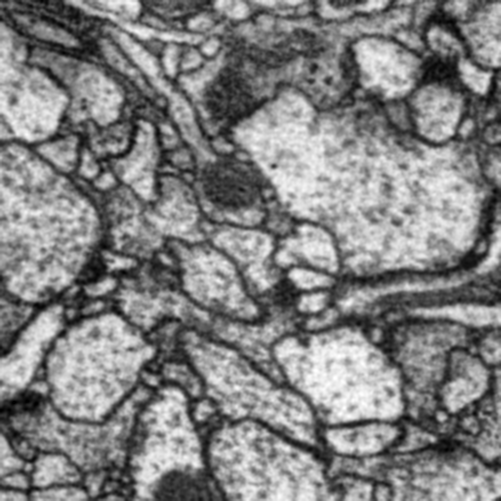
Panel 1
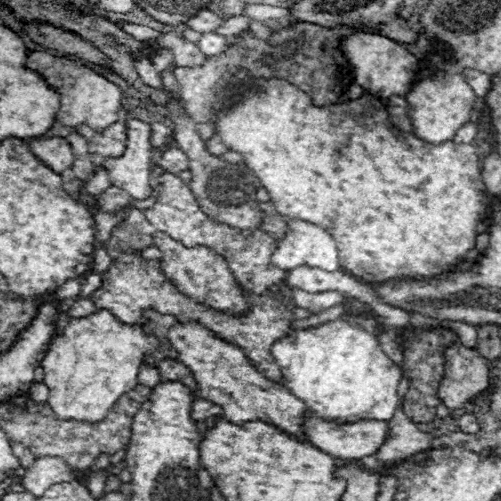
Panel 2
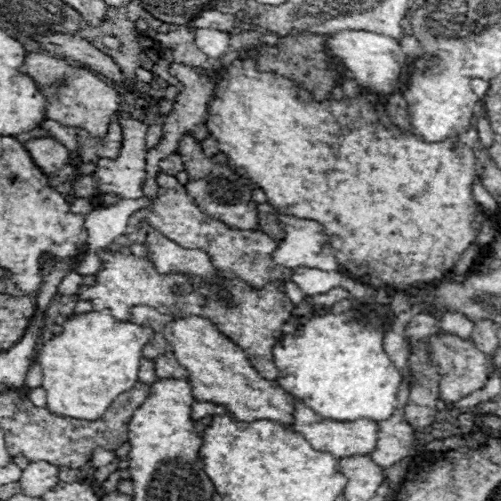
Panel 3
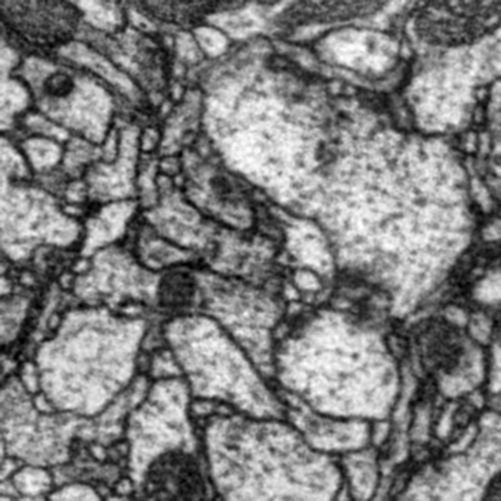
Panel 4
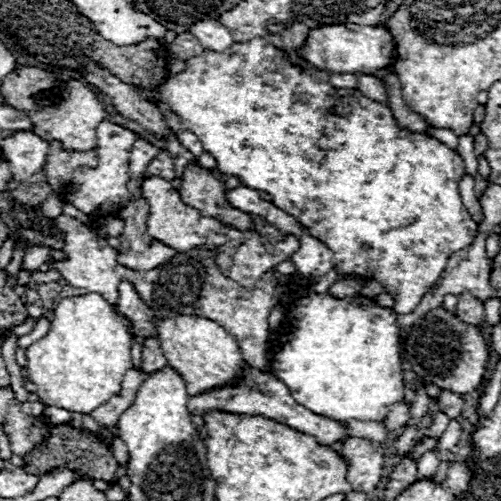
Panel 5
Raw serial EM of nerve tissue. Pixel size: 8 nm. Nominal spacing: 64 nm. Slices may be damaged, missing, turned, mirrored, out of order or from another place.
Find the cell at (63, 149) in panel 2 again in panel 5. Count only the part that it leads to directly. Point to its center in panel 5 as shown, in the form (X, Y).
(27, 153)

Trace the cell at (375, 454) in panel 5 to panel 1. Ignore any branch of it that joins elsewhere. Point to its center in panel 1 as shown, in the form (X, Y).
(359, 493)

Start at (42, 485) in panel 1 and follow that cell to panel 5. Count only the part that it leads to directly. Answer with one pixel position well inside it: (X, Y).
(12, 482)

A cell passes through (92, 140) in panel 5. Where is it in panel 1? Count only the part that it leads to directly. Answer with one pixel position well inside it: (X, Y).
(95, 97)

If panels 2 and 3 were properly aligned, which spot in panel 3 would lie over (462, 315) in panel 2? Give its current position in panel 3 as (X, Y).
(462, 315)

